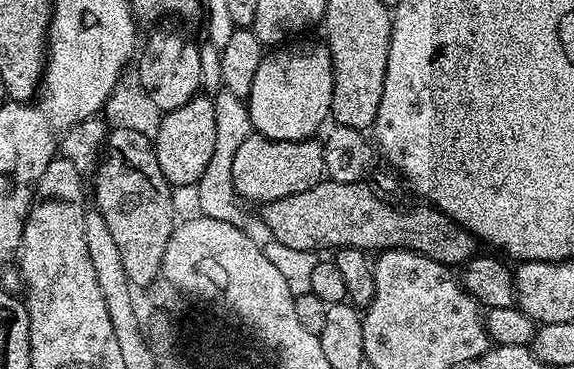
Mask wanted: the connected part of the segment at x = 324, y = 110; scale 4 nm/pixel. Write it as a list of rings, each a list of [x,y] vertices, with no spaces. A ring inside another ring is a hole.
[[[289,42],[266,51],[259,70],[255,70],[247,105],[256,135],[287,142],[307,140],[316,137],[317,131],[324,129],[330,119],[333,62],[328,43],[297,43],[301,42]]]

